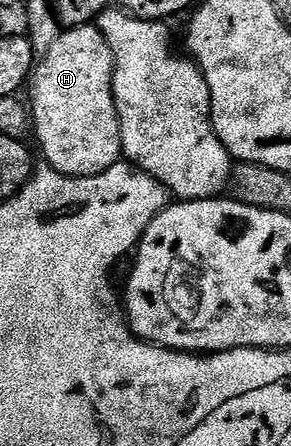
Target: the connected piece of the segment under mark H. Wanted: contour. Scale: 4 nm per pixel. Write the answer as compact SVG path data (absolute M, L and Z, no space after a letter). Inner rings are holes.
M97 25L63 31L37 63L31 79L30 113L45 163L70 177L94 177L122 158L114 87L114 59Z

